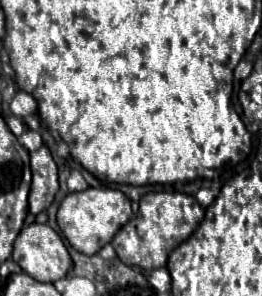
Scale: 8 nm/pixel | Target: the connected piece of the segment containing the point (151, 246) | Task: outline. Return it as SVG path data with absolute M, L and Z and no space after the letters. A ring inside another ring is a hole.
M148 193L140 199L140 209L130 219L130 223L126 223L114 235L112 247L124 265L136 265L140 269L164 267L168 255L192 235L202 219L204 209L194 197L186 193Z

